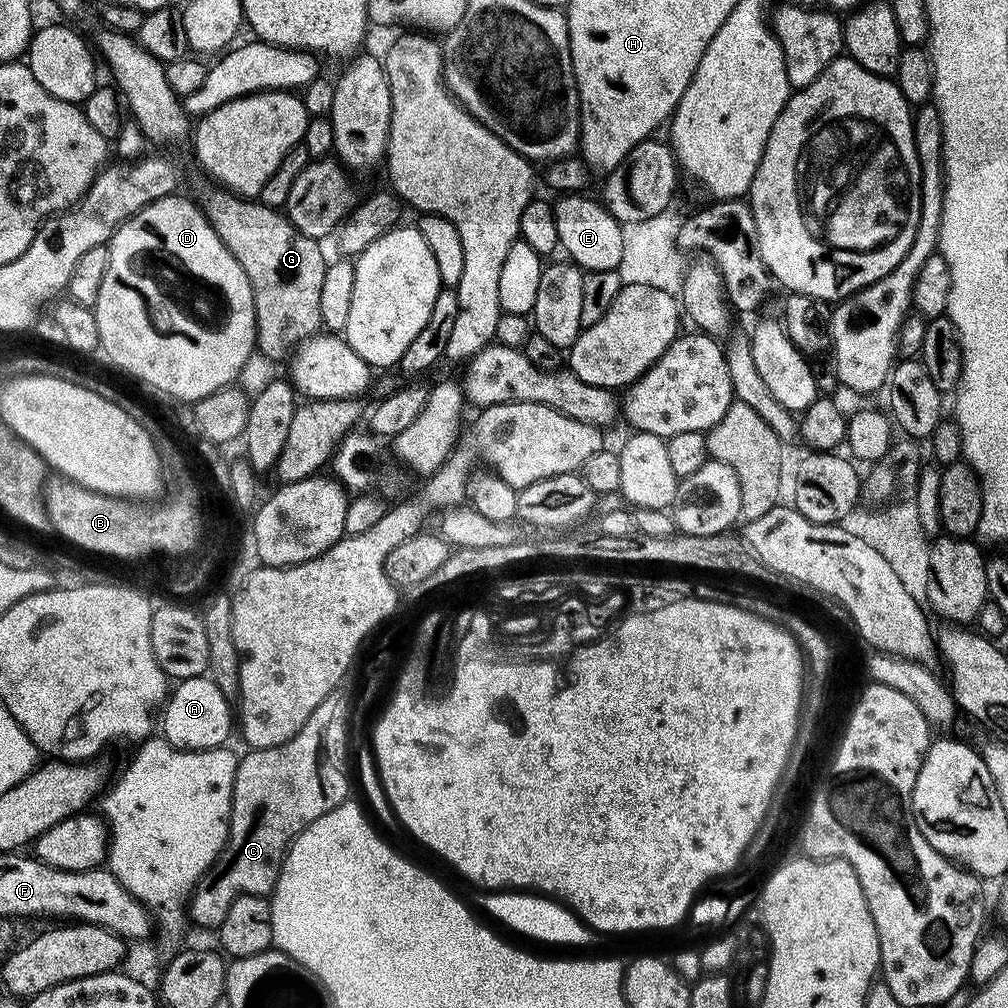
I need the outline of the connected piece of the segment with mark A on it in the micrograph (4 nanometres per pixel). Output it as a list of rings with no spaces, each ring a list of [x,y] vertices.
[[[208,676],[179,681],[167,697],[163,712],[163,737],[171,745],[182,750],[204,750],[223,747],[227,742],[230,730],[234,728],[234,716],[230,714],[229,699],[226,699],[220,688]]]

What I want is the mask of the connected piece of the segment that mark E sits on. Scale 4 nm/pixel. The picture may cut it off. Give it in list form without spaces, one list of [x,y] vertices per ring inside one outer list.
[[[564,194],[559,197],[560,201],[555,201],[554,207],[556,210],[556,221],[558,222],[558,238],[560,239],[560,248],[562,252],[565,252],[567,259],[571,261],[572,264],[577,266],[584,272],[614,272],[617,271],[619,264],[622,262],[622,234],[623,230],[621,228],[621,223],[619,220],[608,213],[607,208],[604,207],[603,203],[599,199],[591,200],[588,194]]]

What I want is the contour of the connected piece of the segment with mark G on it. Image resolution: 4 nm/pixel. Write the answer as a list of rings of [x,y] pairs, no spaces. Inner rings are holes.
[[[212,186],[212,189],[204,196],[202,211],[204,217],[210,222],[210,226],[218,234],[218,238],[222,238],[226,250],[230,250],[230,254],[234,254],[234,258],[238,258],[238,266],[242,266],[242,270],[246,270],[246,278],[250,278],[250,295],[254,298],[254,310],[256,311],[256,347],[259,355],[269,356],[272,360],[280,360],[283,356],[284,359],[291,357],[292,353],[305,340],[309,340],[311,336],[317,335],[322,328],[322,278],[324,277],[326,259],[324,260],[323,250],[316,245],[319,243],[313,237],[302,234],[289,222],[287,215],[283,211],[268,208],[265,204],[260,203],[259,199],[238,196],[234,192],[229,192],[227,188]]]

